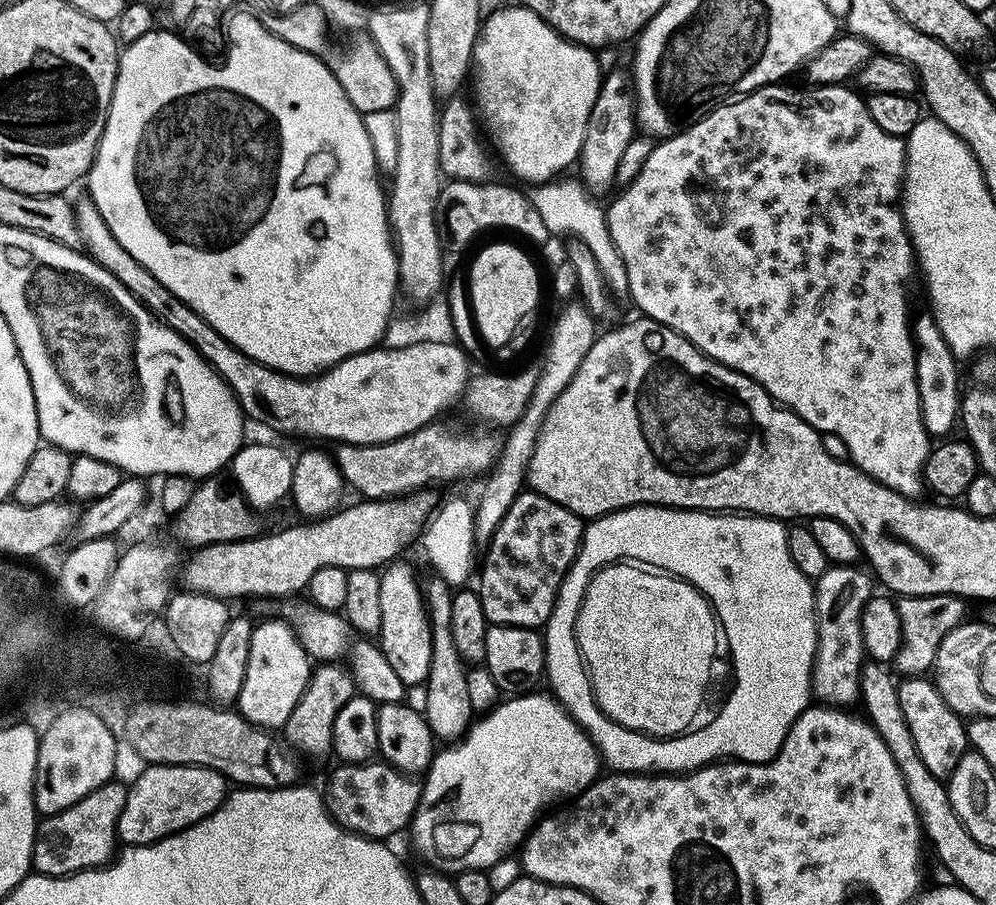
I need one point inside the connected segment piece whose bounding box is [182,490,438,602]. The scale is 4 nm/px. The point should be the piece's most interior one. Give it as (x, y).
(363, 538)

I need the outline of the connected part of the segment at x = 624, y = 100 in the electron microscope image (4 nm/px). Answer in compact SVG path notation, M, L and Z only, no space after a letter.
M608 72L597 96L597 102L590 111L589 128L586 130L585 145L582 146L578 169L584 175L583 183L589 193L608 192L616 184L618 165L626 155L630 142L637 139L636 98L627 75Z

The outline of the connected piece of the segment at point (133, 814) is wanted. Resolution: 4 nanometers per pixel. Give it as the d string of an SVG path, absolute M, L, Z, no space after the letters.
M168 764L150 766L142 778L129 787L126 810L122 810L122 818L118 825L119 843L128 848L147 848L149 844L169 840L171 836L177 836L179 832L201 824L207 816L213 816L224 805L229 792L230 784L226 777L209 768L171 768Z

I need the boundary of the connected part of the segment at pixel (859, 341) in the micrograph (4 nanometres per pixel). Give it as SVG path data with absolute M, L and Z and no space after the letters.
M772 86L753 92L751 96L725 102L692 127L657 143L642 174L621 191L624 193L612 205L607 205L610 238L626 266L627 295L632 296L647 319L682 334L711 360L746 374L746 378L761 384L777 404L798 413L817 432L840 438L849 448L851 463L867 476L903 496L923 497L920 495L926 492L925 468L934 444L923 422L913 317L908 316L908 283L918 272L916 249L912 247L912 237L904 224L902 207L908 145L901 137L886 134L886 130L870 118L865 97L859 91L851 92L851 87L784 87L788 86Z

